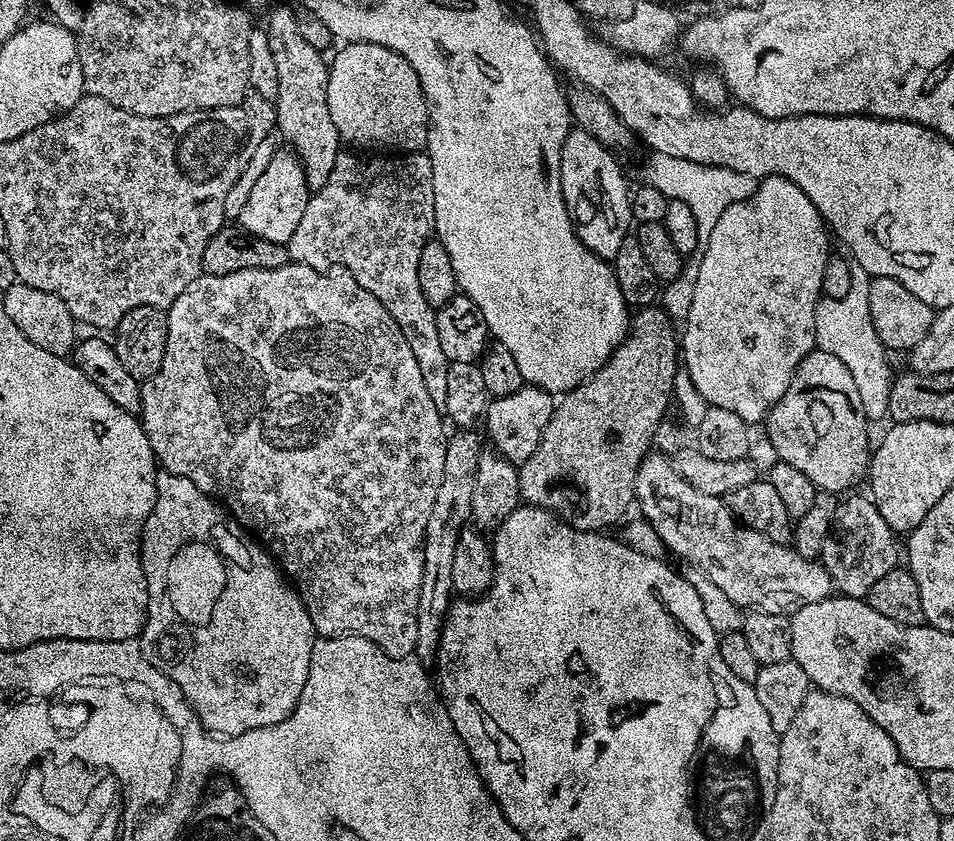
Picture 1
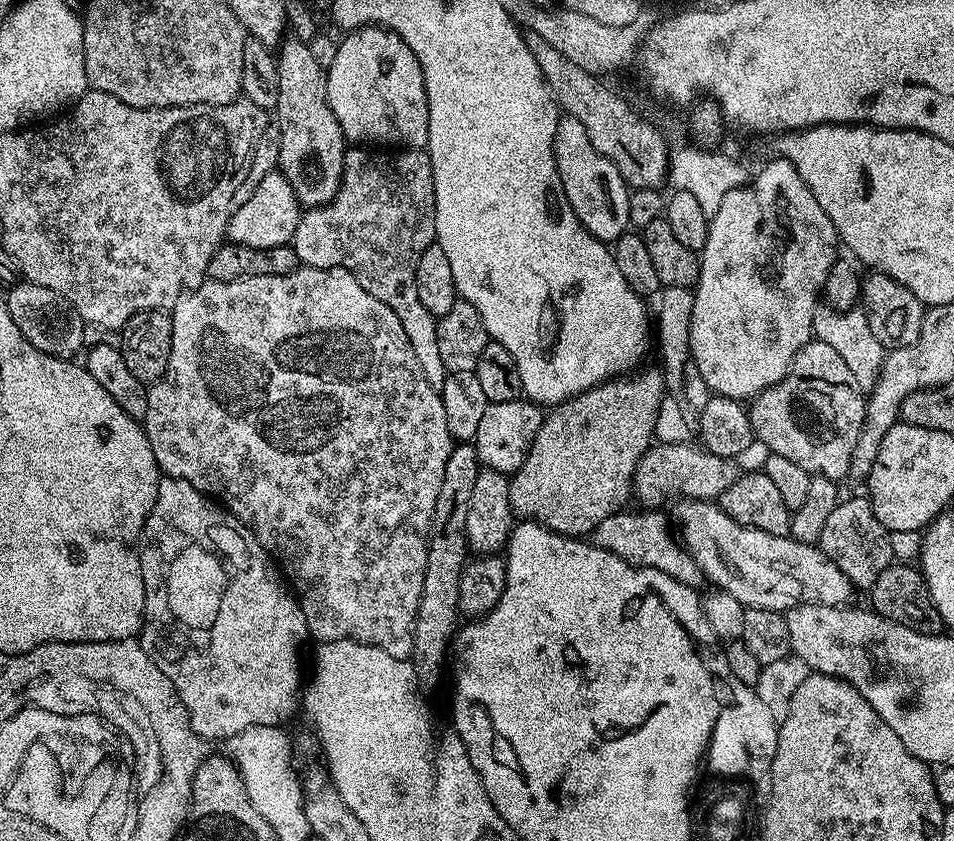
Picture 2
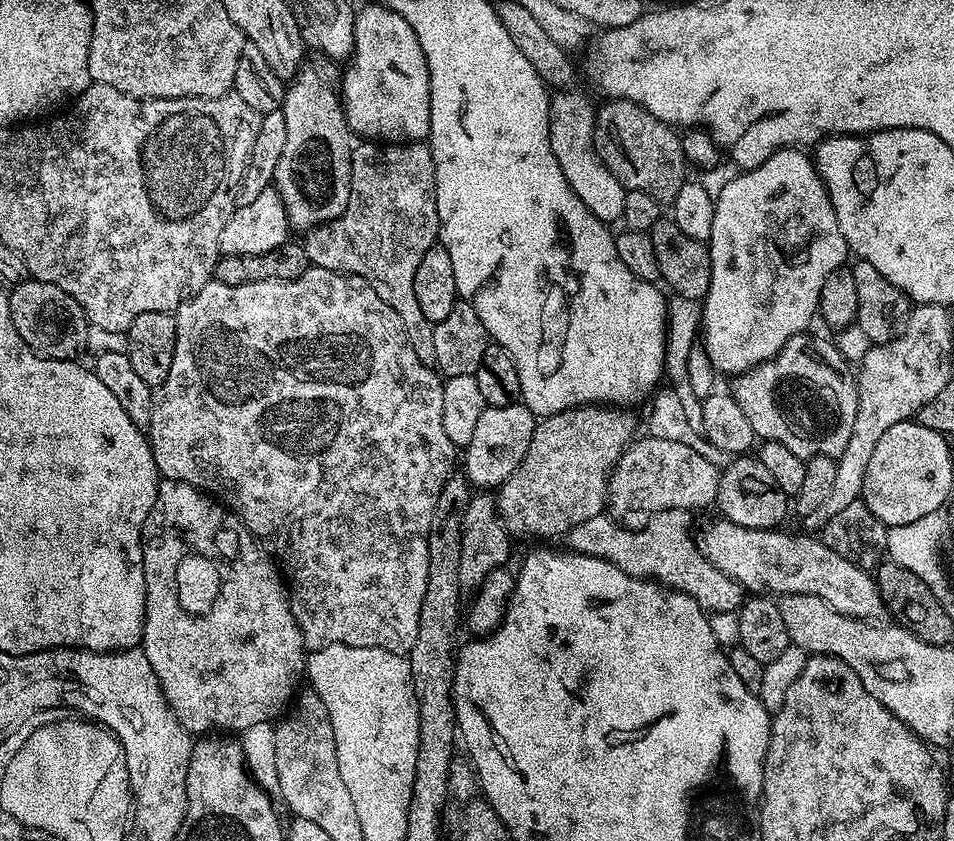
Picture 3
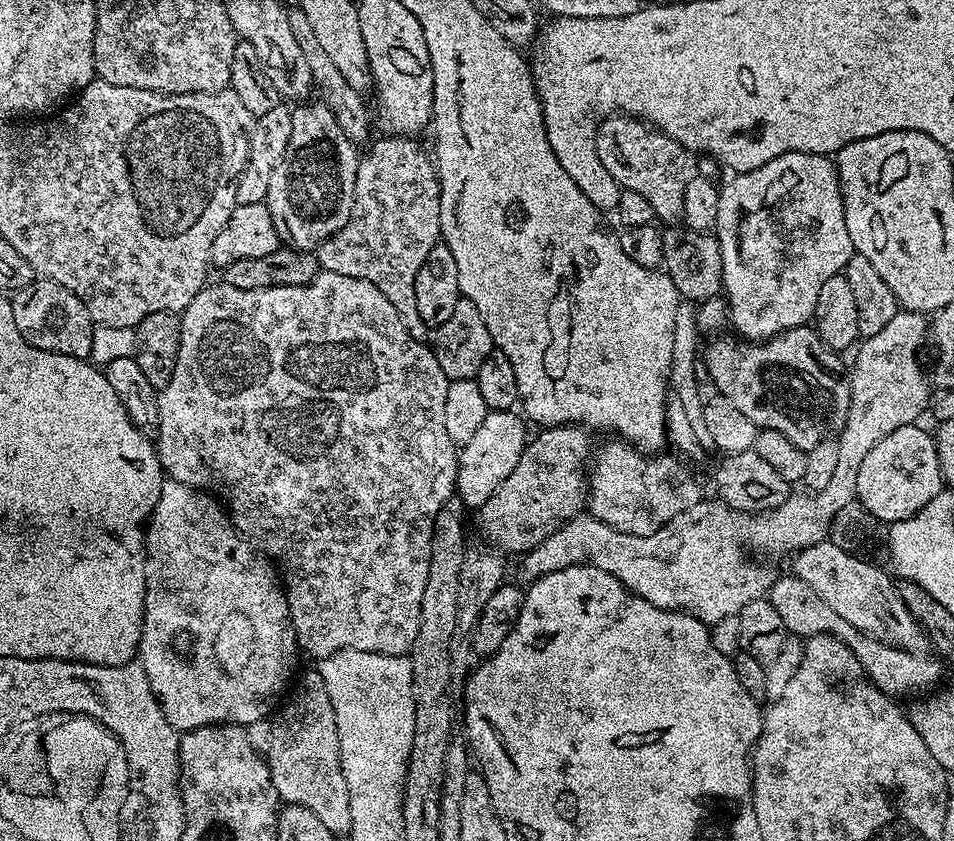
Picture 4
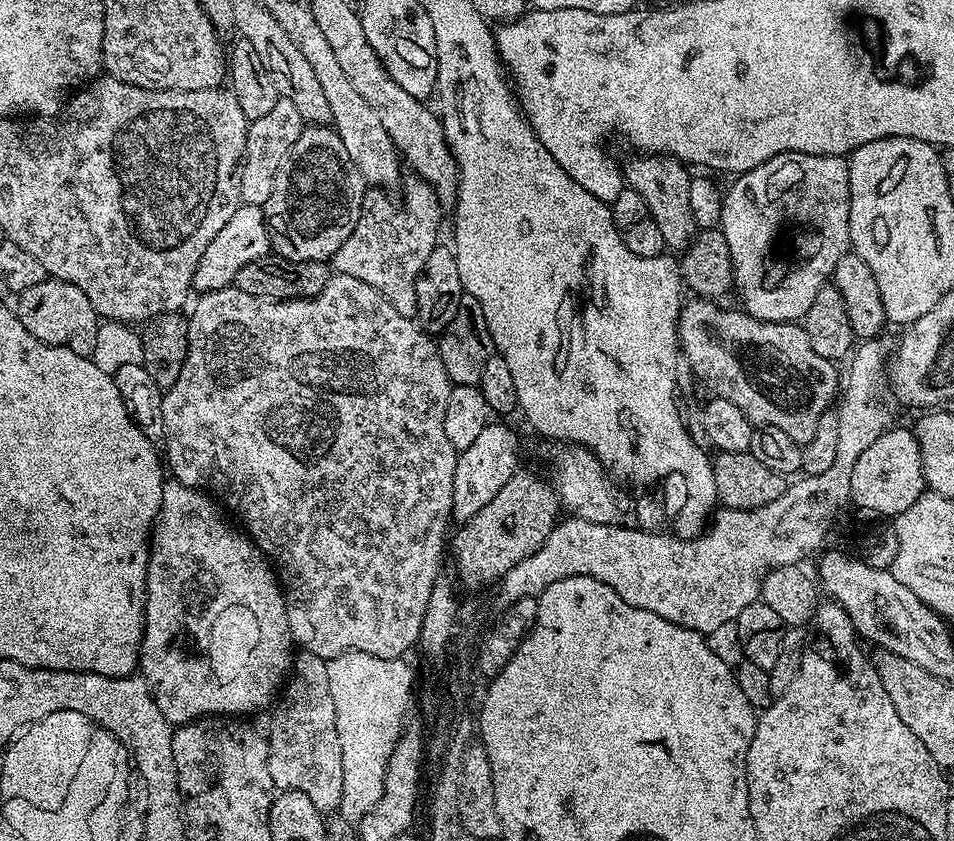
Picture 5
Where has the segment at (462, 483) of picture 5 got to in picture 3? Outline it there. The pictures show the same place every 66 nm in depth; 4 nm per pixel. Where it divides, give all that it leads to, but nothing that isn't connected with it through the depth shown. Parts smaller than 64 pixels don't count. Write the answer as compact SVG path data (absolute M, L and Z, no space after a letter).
M520 402L497 408L485 407L482 418L478 418L474 438L470 438L468 447L462 452L462 472L467 476L469 485L476 490L499 489L506 478L518 470L518 462L526 458L526 450L530 450L530 438L534 438L537 423L537 417Z

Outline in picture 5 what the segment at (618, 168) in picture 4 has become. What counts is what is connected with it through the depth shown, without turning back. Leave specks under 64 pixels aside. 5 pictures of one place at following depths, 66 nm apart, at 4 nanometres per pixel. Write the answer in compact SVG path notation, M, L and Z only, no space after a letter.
M636 154L636 157L628 165L623 165L622 176L627 187L638 190L638 194L642 194L642 199L648 207L648 215L656 223L658 231L662 234L665 249L676 254L683 253L698 231L690 214L692 176L689 169L672 156Z

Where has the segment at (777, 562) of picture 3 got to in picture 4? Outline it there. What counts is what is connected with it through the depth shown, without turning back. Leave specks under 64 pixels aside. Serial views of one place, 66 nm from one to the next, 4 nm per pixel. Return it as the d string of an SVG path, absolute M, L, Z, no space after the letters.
M824 539L821 544L795 553L791 557L791 575L797 576L838 614L838 618L846 618L853 630L866 634L883 644L901 648L917 654L929 647L928 635L914 618L900 597L897 581L887 576L876 564L863 560L856 552L842 550L842 546L834 546L831 539Z

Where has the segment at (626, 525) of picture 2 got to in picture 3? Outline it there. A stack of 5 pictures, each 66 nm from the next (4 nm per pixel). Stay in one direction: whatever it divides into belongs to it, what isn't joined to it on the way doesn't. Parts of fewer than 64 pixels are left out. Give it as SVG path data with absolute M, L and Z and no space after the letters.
M671 508L659 512L657 516L648 521L645 528L626 528L623 524L612 519L611 515L601 514L590 518L590 522L582 522L569 530L566 537L567 547L573 552L581 552L594 558L602 558L618 570L636 576L640 580L654 580L663 584L665 588L692 596L694 602L704 609L705 613L736 612L746 599L746 593L737 580L732 580L722 570L718 569L704 555L701 545L692 541L692 516L693 513L686 508Z

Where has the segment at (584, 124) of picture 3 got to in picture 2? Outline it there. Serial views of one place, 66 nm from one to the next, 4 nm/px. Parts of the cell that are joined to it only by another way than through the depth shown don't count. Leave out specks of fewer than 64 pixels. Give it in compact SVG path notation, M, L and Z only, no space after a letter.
M567 114L561 115L558 130L554 134L554 162L560 175L560 191L574 206L574 214L582 222L582 226L594 238L605 242L615 242L624 232L629 231L630 225L622 207L622 181L619 176L592 176L591 160L594 160L592 143L588 141L586 130L578 118Z

